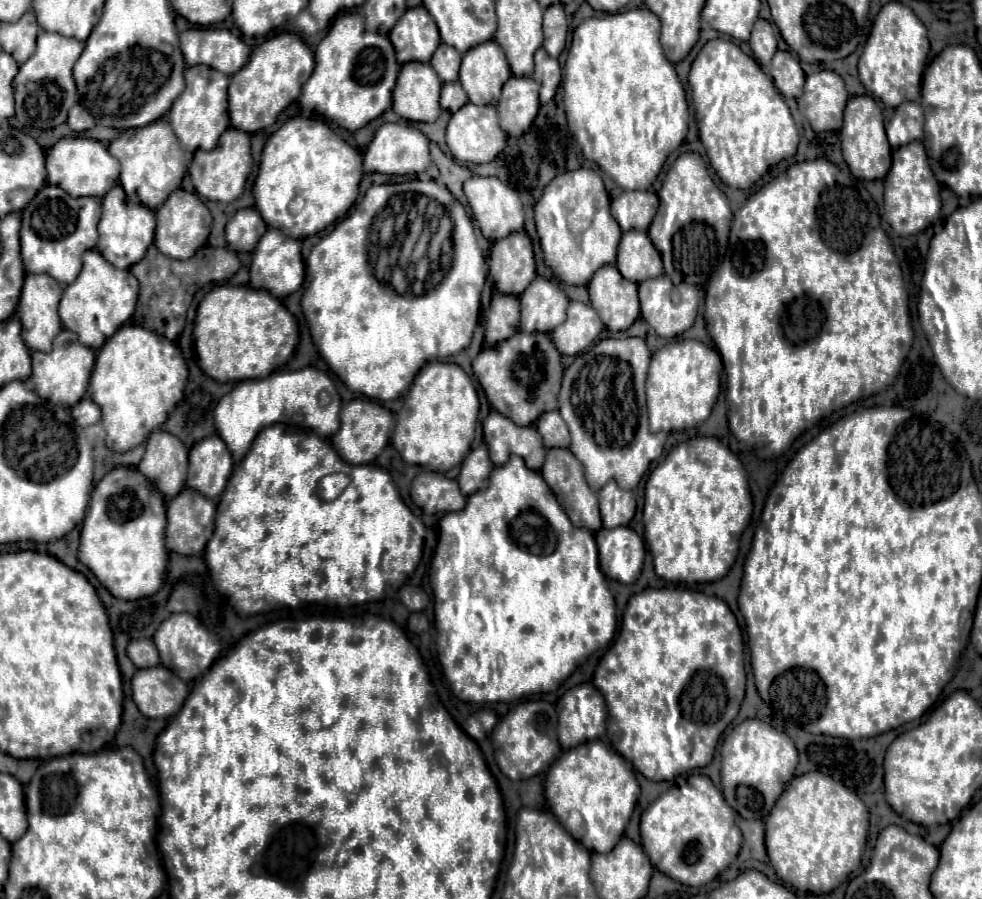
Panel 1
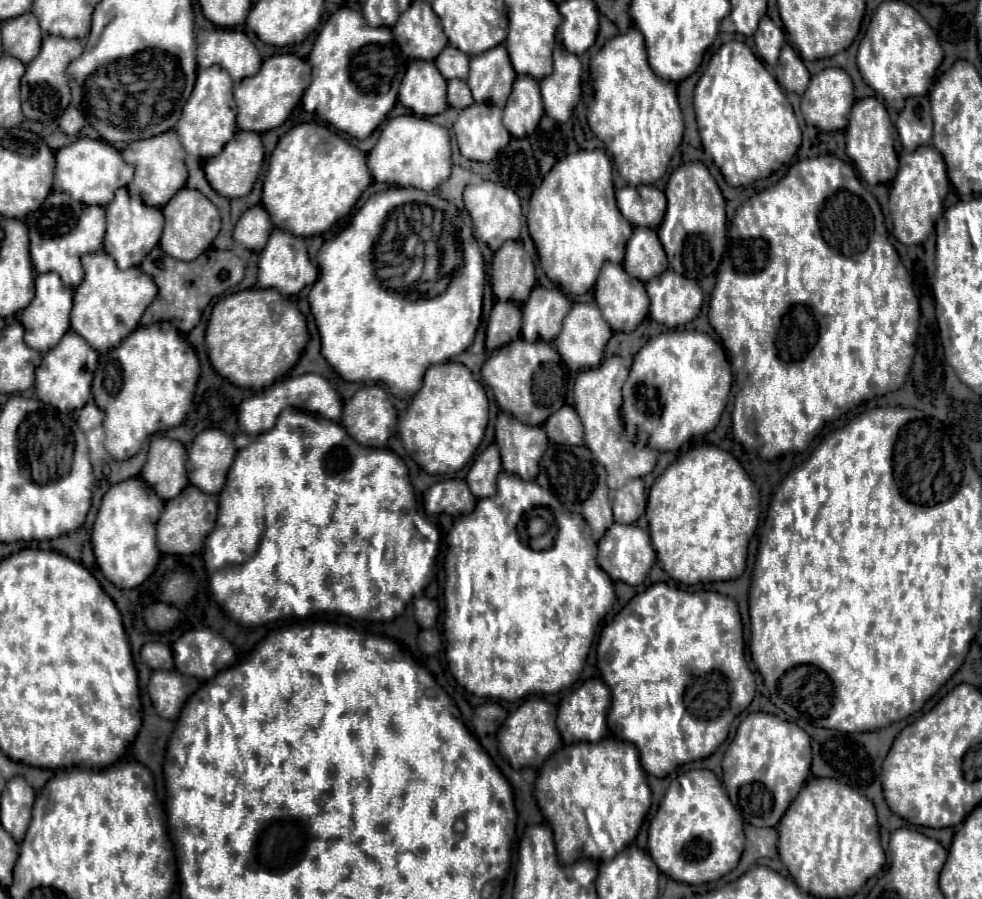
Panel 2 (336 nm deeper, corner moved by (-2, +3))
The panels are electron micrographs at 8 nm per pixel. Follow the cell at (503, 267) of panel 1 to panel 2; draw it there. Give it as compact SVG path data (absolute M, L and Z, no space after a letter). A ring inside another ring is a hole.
M508 240L492 260L492 290L498 300L524 304L536 284L534 262L524 252L520 240Z

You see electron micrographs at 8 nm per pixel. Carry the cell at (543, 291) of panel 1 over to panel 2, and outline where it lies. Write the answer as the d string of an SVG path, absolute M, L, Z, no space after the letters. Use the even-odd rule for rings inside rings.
M536 286L530 298L522 304L522 338L528 342L552 342L562 330L562 320L570 306L572 302L560 290Z

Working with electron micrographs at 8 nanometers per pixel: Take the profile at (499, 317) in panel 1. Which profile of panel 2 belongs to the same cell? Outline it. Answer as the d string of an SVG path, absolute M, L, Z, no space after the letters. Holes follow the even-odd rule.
M498 302L492 308L490 322L486 328L486 350L492 352L510 340L520 336L522 312L514 302Z

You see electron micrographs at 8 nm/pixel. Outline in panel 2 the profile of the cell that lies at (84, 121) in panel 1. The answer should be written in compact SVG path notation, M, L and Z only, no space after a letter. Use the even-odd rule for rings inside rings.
M74 106L66 108L66 112L58 118L60 130L62 130L64 134L70 134L70 136L76 136L84 124L86 124L84 116L82 116Z

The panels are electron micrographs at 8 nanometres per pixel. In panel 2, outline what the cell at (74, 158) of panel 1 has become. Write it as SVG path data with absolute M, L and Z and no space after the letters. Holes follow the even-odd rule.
M78 138L76 142L56 150L54 190L68 194L72 200L78 200L82 204L98 204L98 206L110 204L114 192L130 184L132 174L134 170L122 160L122 154L102 140Z

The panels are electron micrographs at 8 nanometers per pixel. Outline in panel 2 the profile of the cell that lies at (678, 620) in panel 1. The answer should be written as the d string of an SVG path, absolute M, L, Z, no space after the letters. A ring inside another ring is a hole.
M666 582L652 584L642 594L636 594L614 616L614 620L602 628L596 652L598 652L598 668L600 668L600 674L602 674L604 682L608 684L608 688L612 690L612 708L610 708L607 716L608 728L618 740L626 740L626 742L630 742L630 744L634 744L638 748L644 770L648 774L656 776L656 778L668 776L670 772L674 772L678 766L682 766L686 762L702 760L702 758L708 758L710 754L714 754L716 748L728 738L730 724L736 718L732 710L746 710L746 706L754 698L756 684L754 684L754 674L748 668L746 658L744 658L744 638L742 638L742 622L740 622L738 606L736 606L736 602L732 598L722 596L718 592L684 592L680 588L668 586Z

